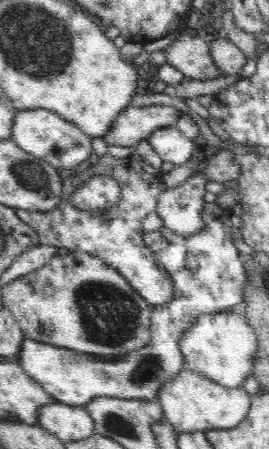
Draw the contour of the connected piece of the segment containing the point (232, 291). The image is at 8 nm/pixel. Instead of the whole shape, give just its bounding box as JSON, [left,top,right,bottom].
[17,202,248,406]

